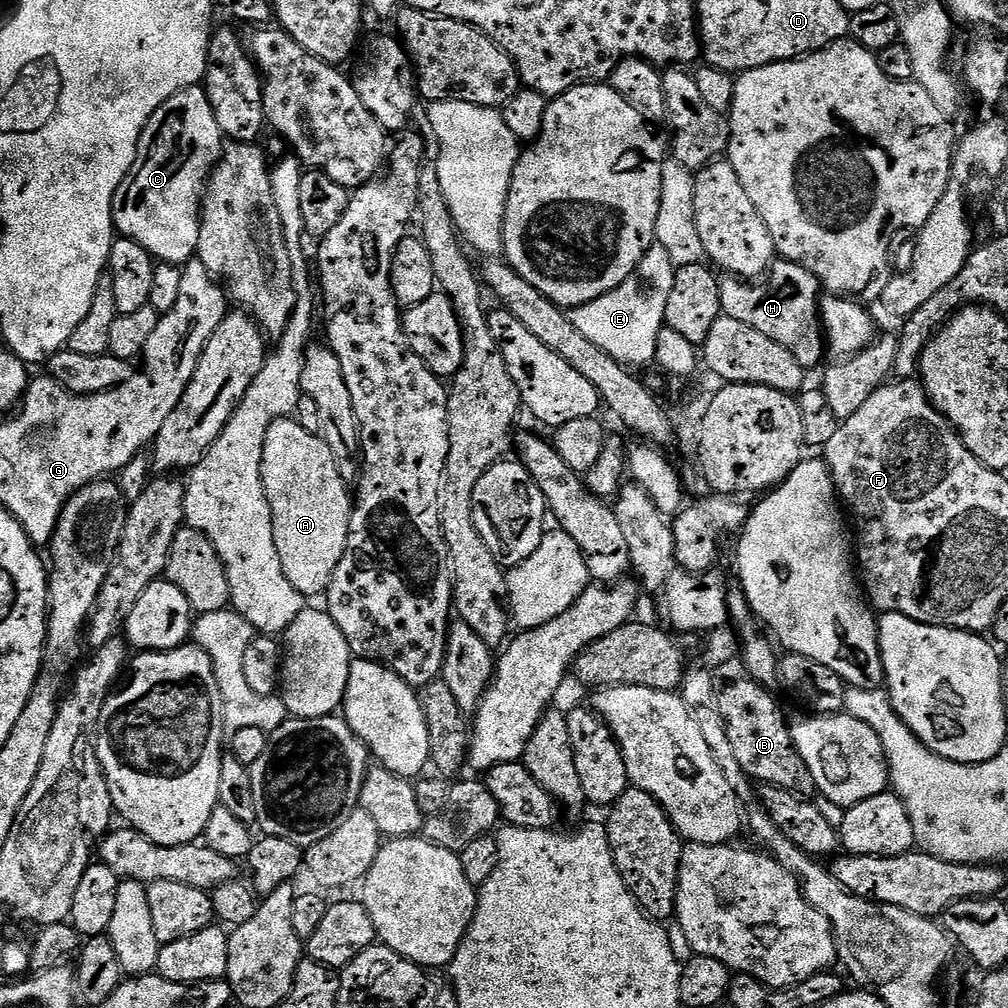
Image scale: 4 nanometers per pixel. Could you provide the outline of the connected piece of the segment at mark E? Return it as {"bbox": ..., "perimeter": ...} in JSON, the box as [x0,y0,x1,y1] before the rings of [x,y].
{"bbox":[570,243,677,369],"perimeter":[[[653,243],[650,249],[650,264],[651,260],[652,292],[643,288],[639,279],[633,278],[602,294],[602,298],[571,309],[570,312],[574,326],[578,326],[578,330],[582,330],[582,334],[594,342],[594,346],[602,346],[602,350],[606,350],[606,354],[614,357],[619,364],[633,369],[640,368],[643,364],[651,365],[655,361],[658,334],[666,326],[666,298],[670,298],[670,290],[674,290],[677,267],[670,262],[666,250],[662,250],[658,243]]]}

